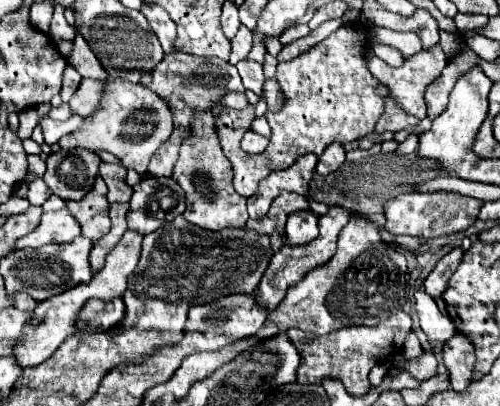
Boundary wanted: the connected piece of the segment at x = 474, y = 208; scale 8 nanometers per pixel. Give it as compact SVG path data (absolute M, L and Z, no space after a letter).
M409 193L409 195L399 195L393 201L385 203L385 229L391 231L393 235L415 235L415 237L441 237L441 235L451 235L451 233L461 233L469 229L479 215L479 209L483 207L483 201L465 197L459 193Z

